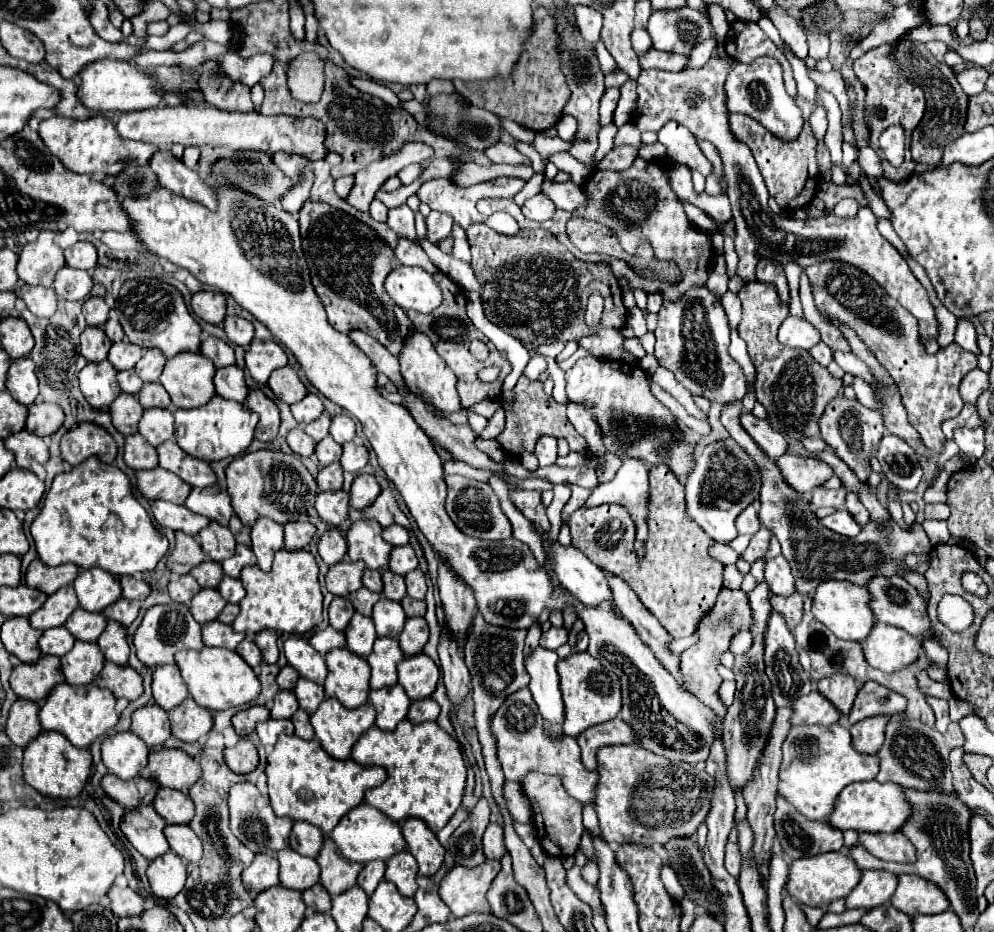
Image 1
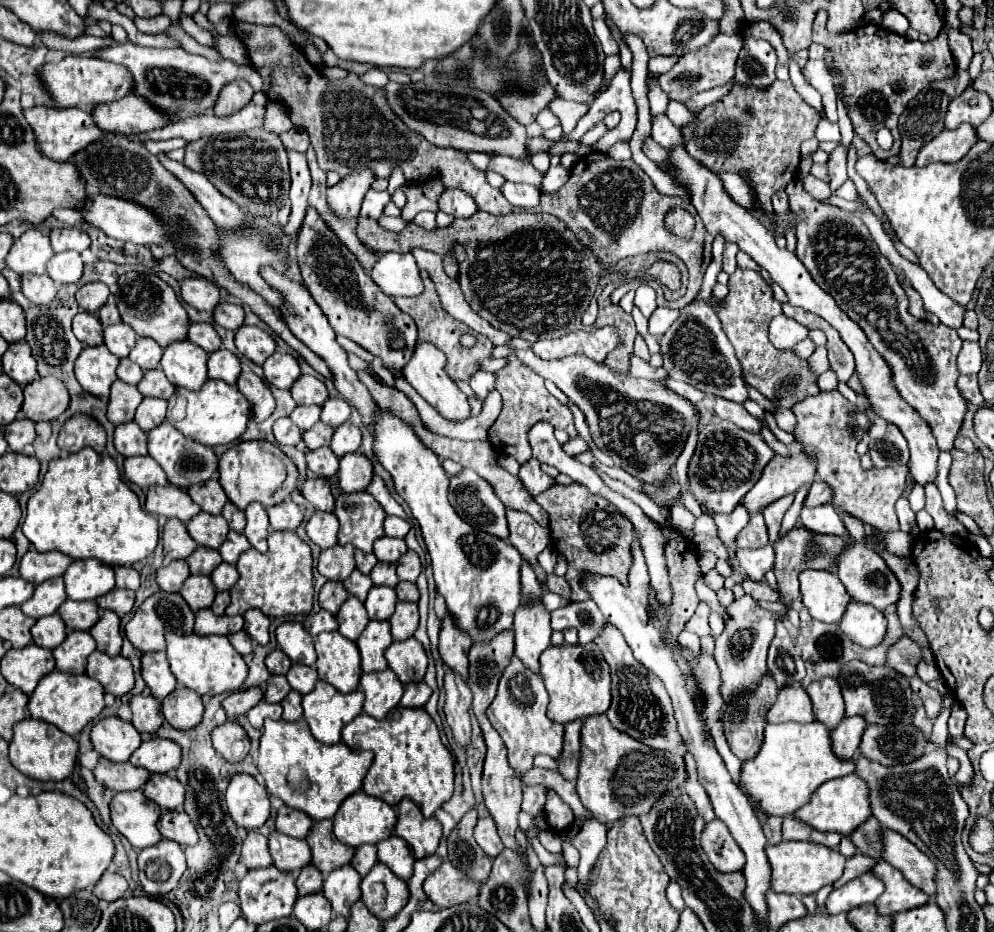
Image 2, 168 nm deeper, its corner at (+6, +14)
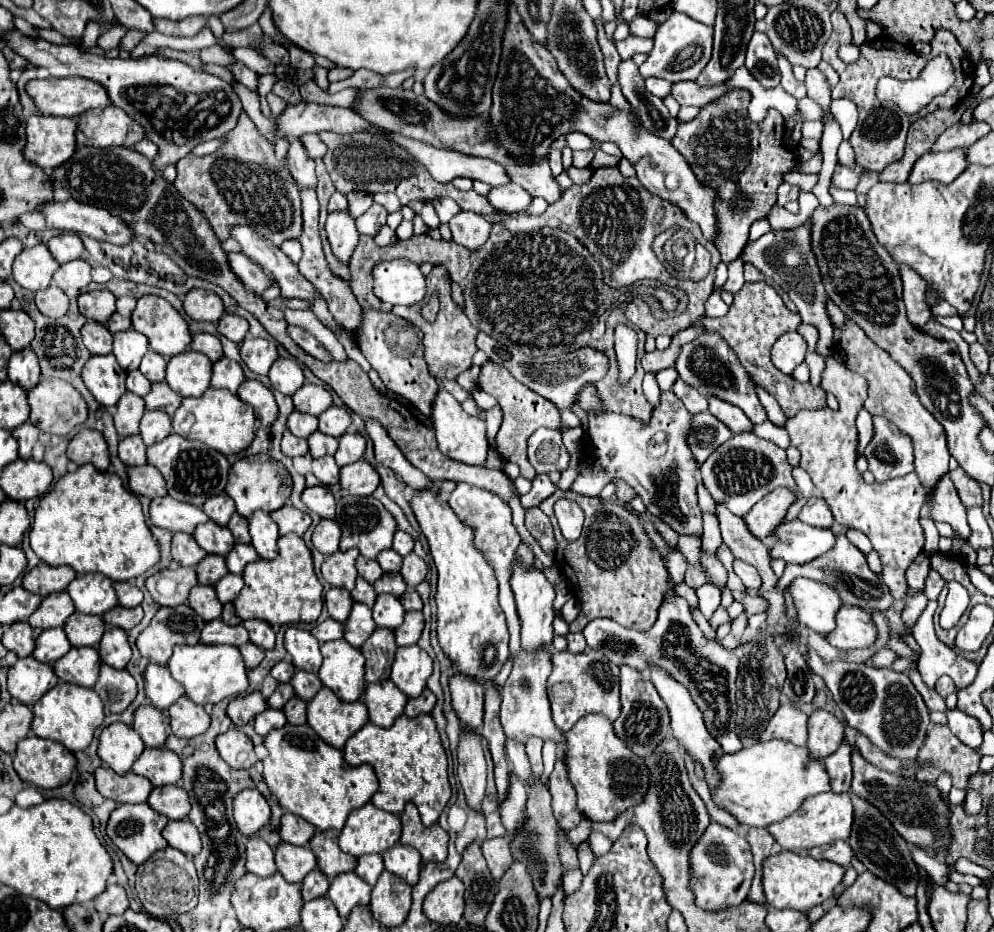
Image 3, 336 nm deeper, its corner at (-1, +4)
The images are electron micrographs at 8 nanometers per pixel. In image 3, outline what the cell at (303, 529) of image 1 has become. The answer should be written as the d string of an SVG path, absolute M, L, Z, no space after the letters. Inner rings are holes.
M283 505L279 511L273 511L269 515L279 525L281 535L287 535L287 533L303 535L307 531L307 527L311 525L311 517L307 513L295 509L293 505Z

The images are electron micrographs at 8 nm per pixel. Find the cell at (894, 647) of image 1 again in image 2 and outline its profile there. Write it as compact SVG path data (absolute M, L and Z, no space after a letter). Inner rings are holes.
M852 601L840 621L840 629L860 647L876 647L886 635L886 617L872 605Z

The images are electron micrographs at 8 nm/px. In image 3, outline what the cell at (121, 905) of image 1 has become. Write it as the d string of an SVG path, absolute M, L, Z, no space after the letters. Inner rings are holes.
M109 885L93 899L93 903L101 915L123 915L129 909L127 893L121 885Z

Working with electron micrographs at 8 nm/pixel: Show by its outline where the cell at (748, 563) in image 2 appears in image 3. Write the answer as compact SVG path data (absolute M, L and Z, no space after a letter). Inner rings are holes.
M735 559L733 561L733 571L743 581L745 587L749 587L749 589L759 589L761 587L761 579L759 579L759 573L755 571L755 567L751 567L751 565Z

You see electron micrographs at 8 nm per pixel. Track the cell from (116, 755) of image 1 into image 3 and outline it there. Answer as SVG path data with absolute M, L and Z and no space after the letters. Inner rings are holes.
M111 723L99 735L99 757L119 775L131 769L143 749L141 737L125 723Z

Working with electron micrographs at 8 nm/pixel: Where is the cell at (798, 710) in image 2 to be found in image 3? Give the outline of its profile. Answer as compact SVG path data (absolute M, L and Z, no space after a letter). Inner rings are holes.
M785 701L785 705L777 709L777 713L771 717L765 731L759 735L759 741L771 741L771 739L783 739L795 743L797 747L805 747L807 715L799 711L795 705Z

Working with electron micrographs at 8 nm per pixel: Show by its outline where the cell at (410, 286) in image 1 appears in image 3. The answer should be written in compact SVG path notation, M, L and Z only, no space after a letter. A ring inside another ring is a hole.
M409 259L381 261L373 267L373 293L385 307L415 305L425 297L425 277Z

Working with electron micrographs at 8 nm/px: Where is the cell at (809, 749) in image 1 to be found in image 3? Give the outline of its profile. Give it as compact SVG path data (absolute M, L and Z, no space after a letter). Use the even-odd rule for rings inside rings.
M779 739L755 743L731 755L723 753L715 767L721 783L711 789L713 803L749 827L769 827L797 811L807 797L831 791L823 763L811 761L805 747L795 747Z

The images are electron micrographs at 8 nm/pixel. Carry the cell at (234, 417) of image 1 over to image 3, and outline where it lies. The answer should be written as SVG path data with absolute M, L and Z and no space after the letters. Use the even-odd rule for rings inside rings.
M209 387L201 397L185 397L173 415L175 433L187 439L201 441L215 451L221 451L223 455L235 455L245 451L253 441L253 425L255 415L247 403L243 403L237 395L229 393L227 389L213 387Z

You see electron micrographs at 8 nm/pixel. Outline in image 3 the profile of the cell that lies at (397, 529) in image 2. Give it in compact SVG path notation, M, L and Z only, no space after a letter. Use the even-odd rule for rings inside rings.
M397 529L397 531L395 531L395 539L393 539L393 549L395 549L401 557L409 555L409 553L413 551L413 537L411 537L409 533Z

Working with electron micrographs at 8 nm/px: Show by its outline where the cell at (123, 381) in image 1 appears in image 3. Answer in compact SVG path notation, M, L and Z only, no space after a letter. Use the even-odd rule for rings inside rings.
M129 371L127 373L127 389L139 397L145 397L151 389L151 383L147 381L147 377L141 371Z

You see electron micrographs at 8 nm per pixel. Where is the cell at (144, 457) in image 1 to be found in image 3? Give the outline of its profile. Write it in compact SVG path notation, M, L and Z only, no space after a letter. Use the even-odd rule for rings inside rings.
M129 435L119 443L119 459L125 465L145 465L147 457L145 457L145 443L141 439L141 435Z

